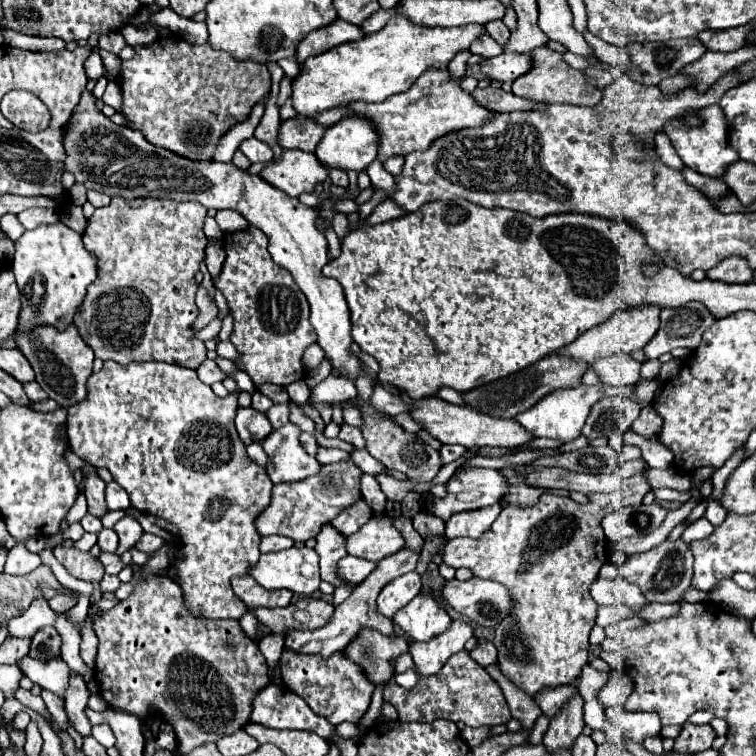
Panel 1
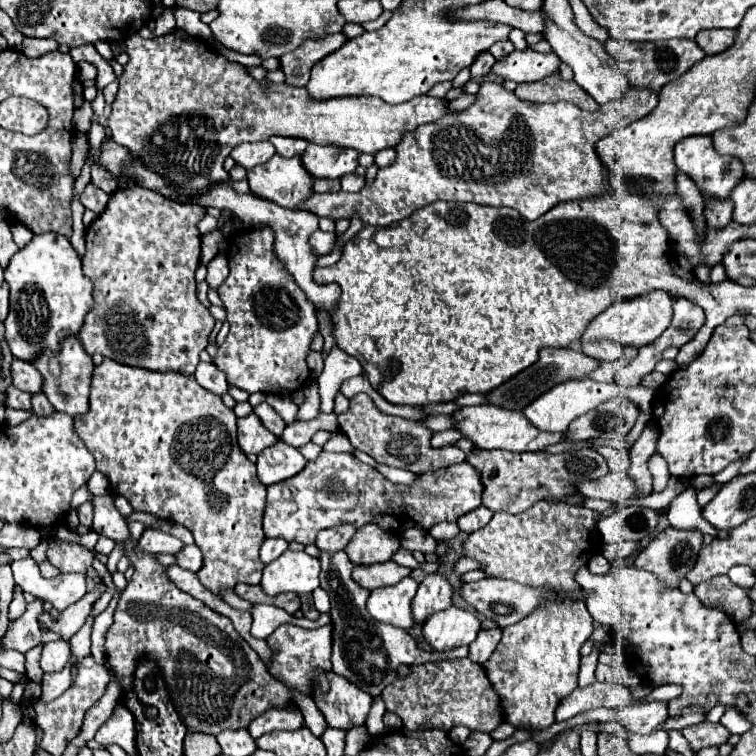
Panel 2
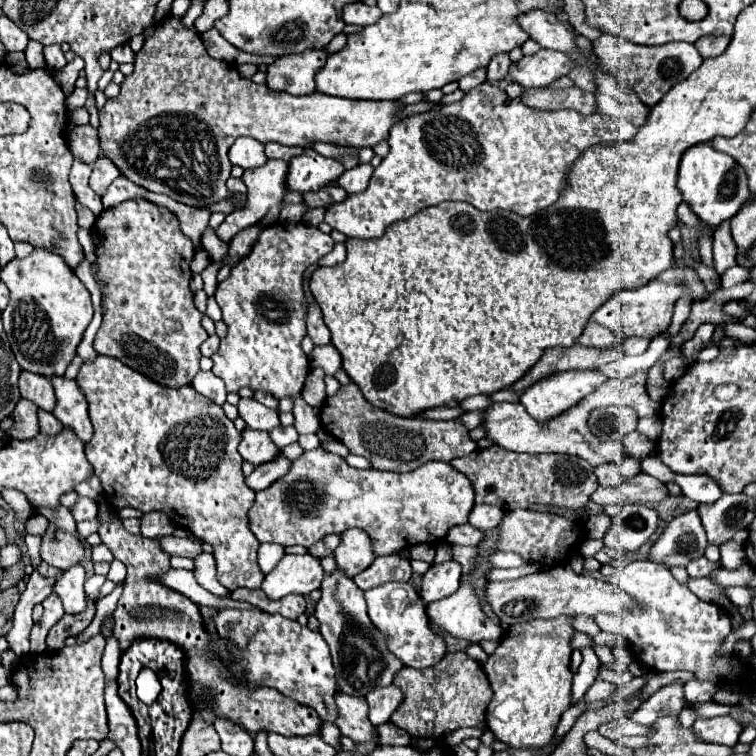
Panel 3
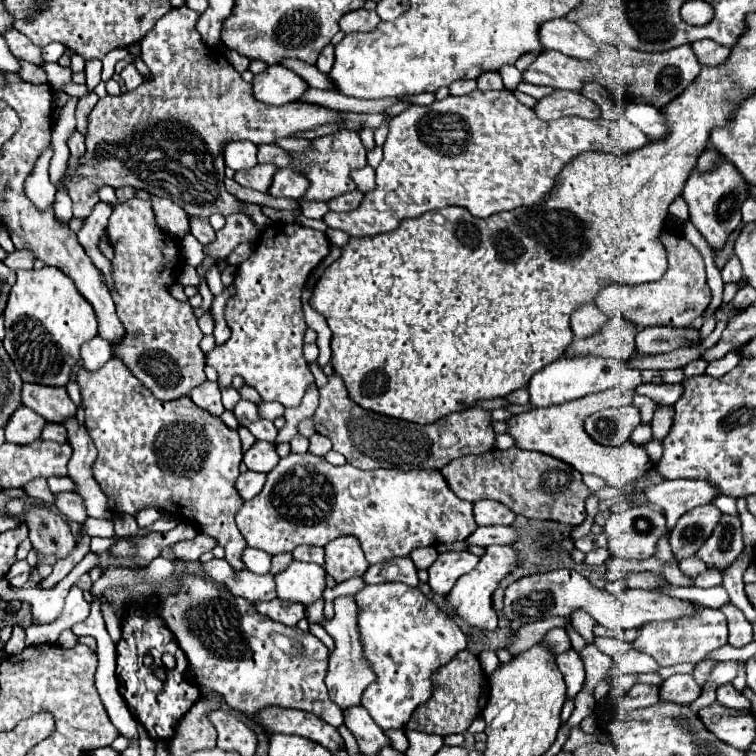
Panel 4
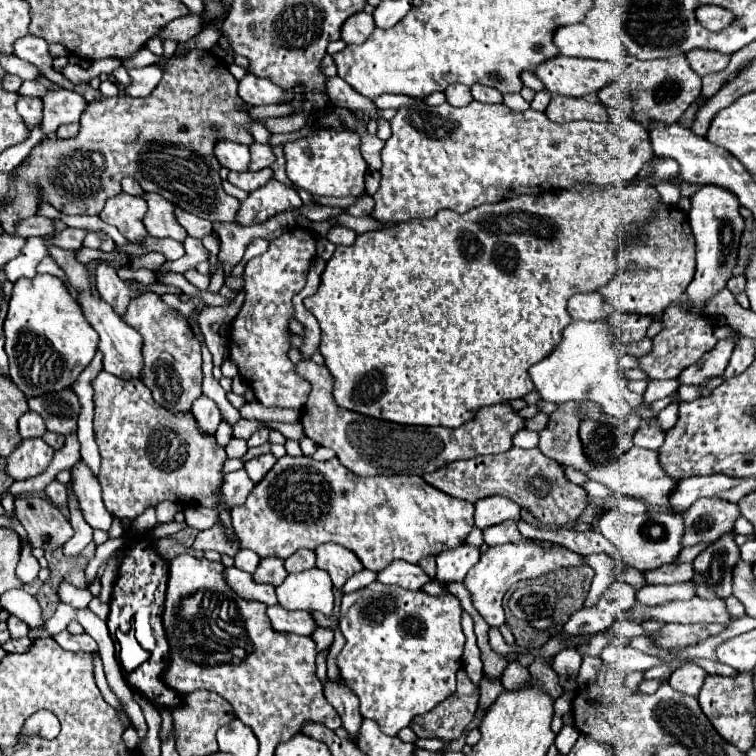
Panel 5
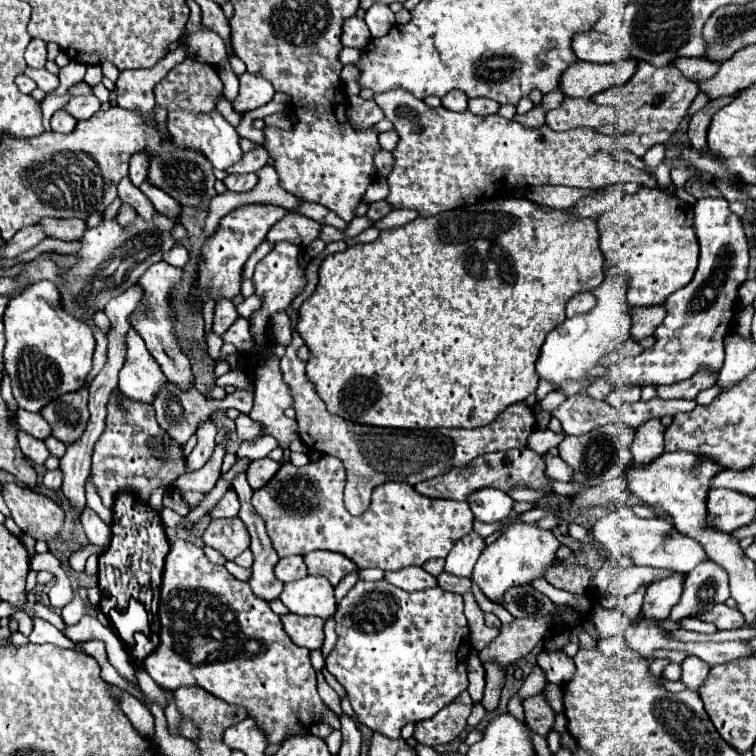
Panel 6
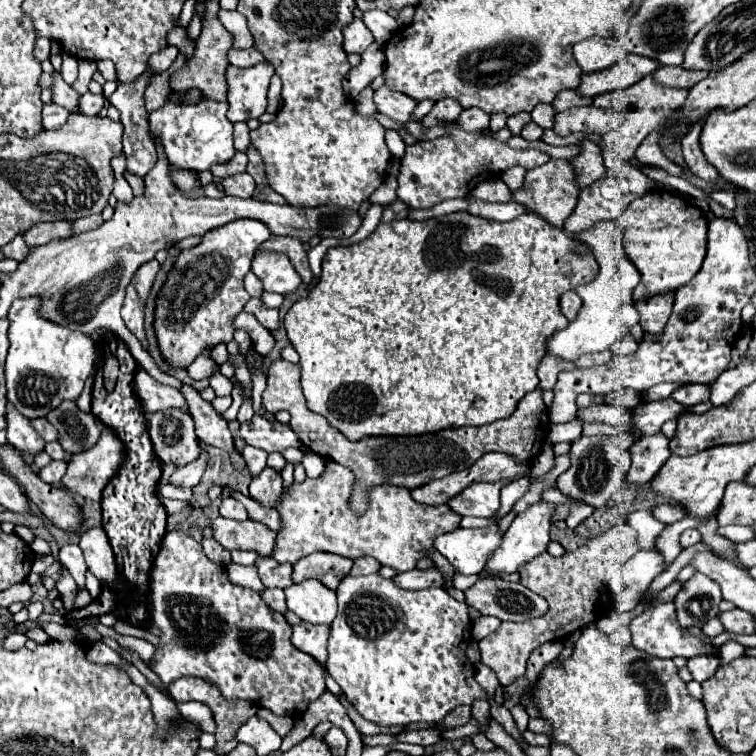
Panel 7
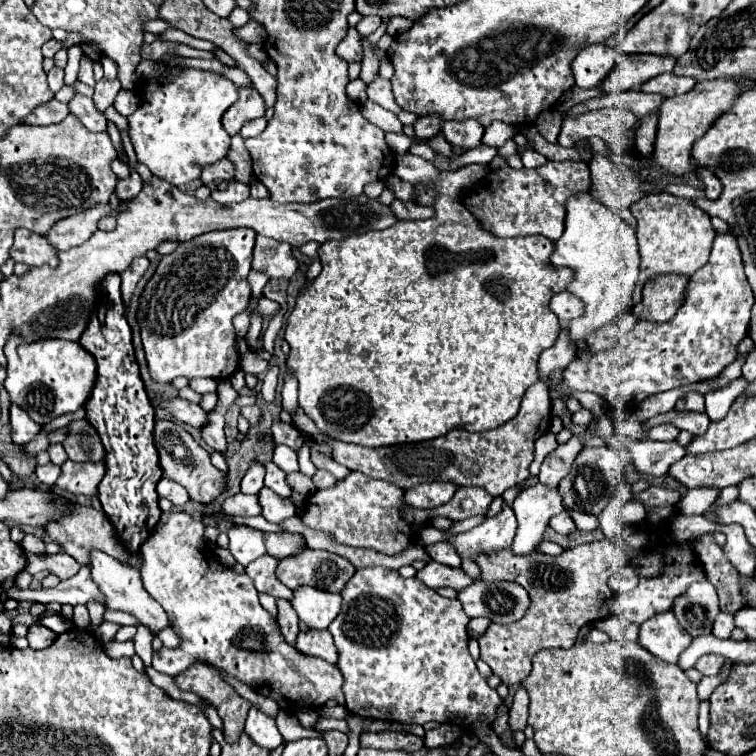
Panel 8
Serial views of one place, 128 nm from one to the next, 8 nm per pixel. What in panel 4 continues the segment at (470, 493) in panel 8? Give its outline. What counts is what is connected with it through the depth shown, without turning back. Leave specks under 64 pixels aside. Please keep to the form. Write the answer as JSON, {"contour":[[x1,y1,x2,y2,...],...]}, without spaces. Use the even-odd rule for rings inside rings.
{"contour":[[480,500,474,502,474,518,478,526,510,526,514,520,514,512,500,502]]}

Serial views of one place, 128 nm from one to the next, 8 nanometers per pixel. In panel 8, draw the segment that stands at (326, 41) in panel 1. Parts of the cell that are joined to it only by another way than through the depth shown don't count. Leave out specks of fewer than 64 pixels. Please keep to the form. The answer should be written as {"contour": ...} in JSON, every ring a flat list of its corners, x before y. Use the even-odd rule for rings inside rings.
{"contour":[[254,84,238,88,238,96,240,96,238,102,234,102,234,106,230,106,230,110,226,110,226,114,222,118,222,124,230,136,240,132,240,128,246,120,264,116,264,102,262,102,262,96,258,94,258,90,254,88]]}

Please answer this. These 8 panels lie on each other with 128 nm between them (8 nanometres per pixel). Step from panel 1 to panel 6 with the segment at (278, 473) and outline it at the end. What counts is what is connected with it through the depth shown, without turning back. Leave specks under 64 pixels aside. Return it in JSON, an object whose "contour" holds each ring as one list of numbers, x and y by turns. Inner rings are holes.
{"contour":[[230,488,224,498,208,512,210,518,234,518,238,516,238,510,240,510,240,500,238,500,238,494,234,488]]}

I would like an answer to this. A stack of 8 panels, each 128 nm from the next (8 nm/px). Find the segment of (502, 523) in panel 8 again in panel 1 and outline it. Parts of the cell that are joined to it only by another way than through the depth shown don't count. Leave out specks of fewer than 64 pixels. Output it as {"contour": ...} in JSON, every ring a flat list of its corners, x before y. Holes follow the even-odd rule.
{"contour":[[418,594,412,602,394,614,394,622,406,636,418,642,428,642,434,636,444,634,452,626,448,612,430,596]]}

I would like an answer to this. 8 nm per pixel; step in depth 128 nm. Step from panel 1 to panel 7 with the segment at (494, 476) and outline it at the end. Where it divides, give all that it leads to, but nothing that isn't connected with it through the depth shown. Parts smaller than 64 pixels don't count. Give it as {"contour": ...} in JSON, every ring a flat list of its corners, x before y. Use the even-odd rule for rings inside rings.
{"contour":[[328,460,324,472,318,478,306,478,304,482,292,482,282,490,274,510,280,514,280,530,276,532,274,560,296,564,300,558,312,552,332,552,346,558,372,556,382,566,390,566,396,572,408,572,416,568,420,558,434,552,434,540,440,534,460,528,462,516,448,506,426,506,414,502,408,488,382,484,372,490,370,508,366,516,354,516,348,500,354,484,354,474,346,466]]}

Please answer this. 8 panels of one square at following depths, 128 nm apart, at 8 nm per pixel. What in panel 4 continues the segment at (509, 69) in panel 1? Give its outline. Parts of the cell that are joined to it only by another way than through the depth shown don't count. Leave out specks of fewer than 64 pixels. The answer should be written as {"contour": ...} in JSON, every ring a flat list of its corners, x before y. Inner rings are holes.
{"contour":[[554,50,538,54,538,58,524,70,524,82,536,86,552,86,558,90,580,90,584,82,592,80,588,62,558,54]]}

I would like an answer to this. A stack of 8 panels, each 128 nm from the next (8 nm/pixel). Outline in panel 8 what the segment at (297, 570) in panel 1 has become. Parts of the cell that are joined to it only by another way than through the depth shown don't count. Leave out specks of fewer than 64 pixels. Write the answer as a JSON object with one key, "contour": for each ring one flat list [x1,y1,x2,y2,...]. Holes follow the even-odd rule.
{"contour":[[298,586,292,590,292,594,292,608,296,610,298,618,304,620,310,628,328,628,330,622,338,616,342,602,340,594,318,590,312,586]]}

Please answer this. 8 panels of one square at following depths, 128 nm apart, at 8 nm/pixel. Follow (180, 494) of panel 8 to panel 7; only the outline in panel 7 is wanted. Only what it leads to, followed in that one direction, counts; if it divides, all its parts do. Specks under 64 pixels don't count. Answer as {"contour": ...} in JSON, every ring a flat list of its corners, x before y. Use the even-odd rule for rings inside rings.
{"contour":[[206,450,200,452,200,456,186,464,186,466,180,466,172,476,170,476,170,484,178,484,178,486,196,486,202,478,202,474,206,472,206,464,210,460,210,454]]}

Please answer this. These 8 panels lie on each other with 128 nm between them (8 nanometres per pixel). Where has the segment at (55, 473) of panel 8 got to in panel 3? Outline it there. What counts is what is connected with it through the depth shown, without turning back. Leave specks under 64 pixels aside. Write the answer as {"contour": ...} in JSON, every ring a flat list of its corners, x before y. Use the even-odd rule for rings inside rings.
{"contour":[[78,498,78,502,72,508,72,514,74,514,76,522,94,520,96,514,98,514,98,504,94,500,90,500,90,498]]}

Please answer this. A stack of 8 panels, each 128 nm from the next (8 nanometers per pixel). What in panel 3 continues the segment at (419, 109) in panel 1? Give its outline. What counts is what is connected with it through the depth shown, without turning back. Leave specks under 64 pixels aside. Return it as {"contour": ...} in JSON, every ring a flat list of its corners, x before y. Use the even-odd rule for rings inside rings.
{"contour":[[164,18,158,22,156,32,144,40,140,52,134,54,134,72,120,84,120,94,106,102,100,110,100,148,118,170,138,186,150,192,166,194,176,202,188,206,208,206,224,200,230,192,226,188,226,156,230,146,240,136,256,138,258,142,280,142,286,146,312,146,326,142,334,146,374,148,378,142,388,140,390,128,402,122,406,116,400,114,404,104,392,100,350,100,328,96,320,92,292,96,282,90,270,90,264,84,254,84,242,78,238,70,224,62,208,56,196,30,186,30,180,18]]}

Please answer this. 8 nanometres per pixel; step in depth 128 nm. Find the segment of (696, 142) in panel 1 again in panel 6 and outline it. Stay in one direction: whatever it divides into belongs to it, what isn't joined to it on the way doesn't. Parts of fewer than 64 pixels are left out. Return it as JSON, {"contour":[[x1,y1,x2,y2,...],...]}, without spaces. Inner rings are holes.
{"contour":[[700,198,694,204,694,232,700,244,700,264,698,270,688,286,682,290,670,294,666,298,666,318,664,322,656,328,656,344,652,348,646,348,640,356,634,358,624,358,620,364,610,366,606,376,610,382,616,386,624,384,640,384,640,386,650,386,650,384,674,384,680,380,690,378,698,368,708,368,708,370,720,370,724,362,724,344,722,338,724,334,732,332,730,328,734,326,734,308,736,308,736,290,738,286,746,280,746,268,748,268,748,244,744,236,744,226,740,218,730,210,728,202,724,198]]}

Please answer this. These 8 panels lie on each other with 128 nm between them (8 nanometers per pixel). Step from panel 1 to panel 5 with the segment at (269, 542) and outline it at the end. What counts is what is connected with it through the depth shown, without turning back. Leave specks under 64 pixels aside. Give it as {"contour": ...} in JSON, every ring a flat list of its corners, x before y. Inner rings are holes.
{"contour":[[238,550,238,554,234,556,234,566,244,570,244,572,250,572,254,574,254,570,258,568,260,564,260,556,254,554,252,550]]}

